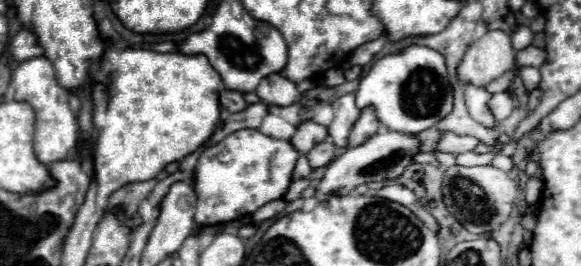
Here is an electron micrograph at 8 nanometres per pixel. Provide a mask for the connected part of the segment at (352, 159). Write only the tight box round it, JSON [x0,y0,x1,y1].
[316,131,420,201]

